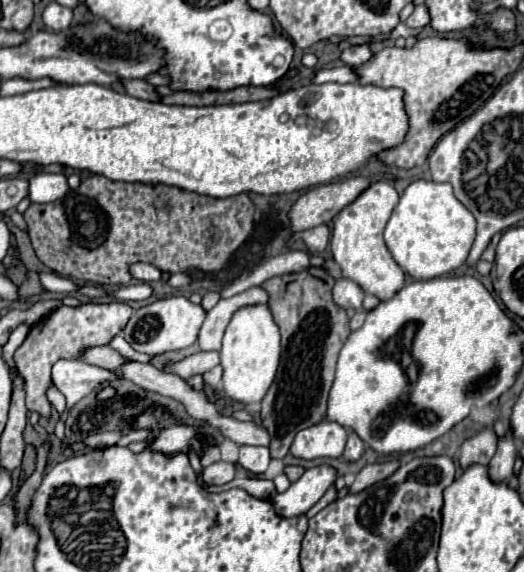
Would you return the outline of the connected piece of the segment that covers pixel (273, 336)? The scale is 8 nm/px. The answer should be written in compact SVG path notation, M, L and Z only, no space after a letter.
M266 304L242 306L234 312L224 334L220 358L224 368L222 382L226 398L244 404L260 402L270 388L280 362L280 330Z

